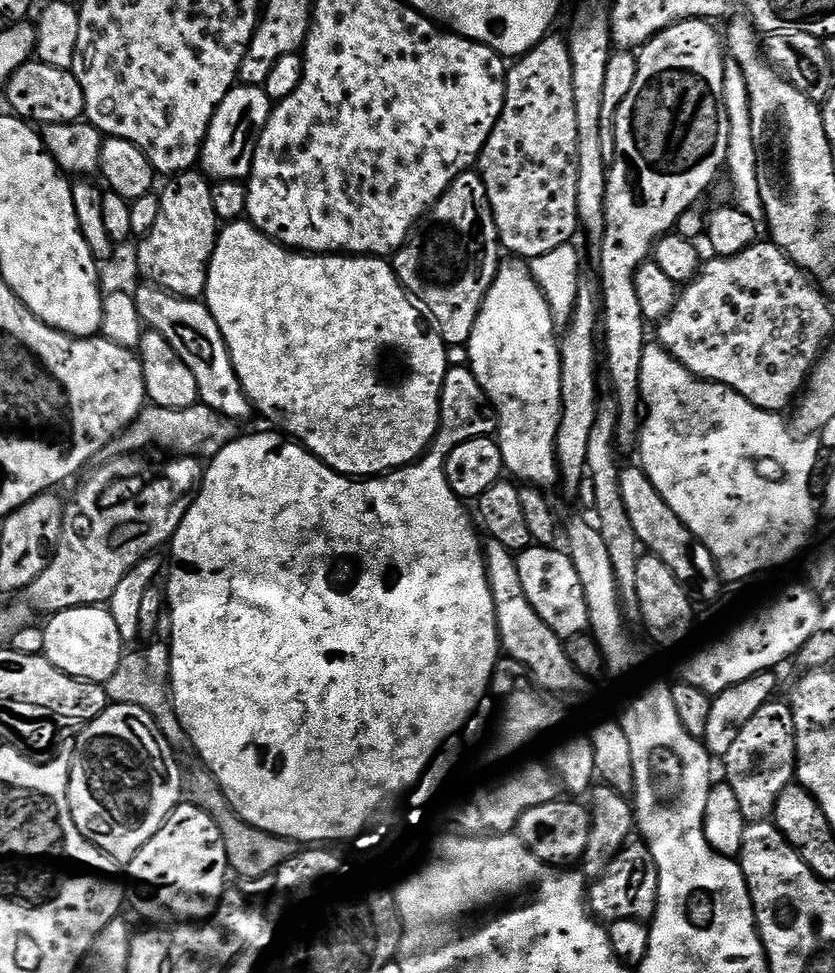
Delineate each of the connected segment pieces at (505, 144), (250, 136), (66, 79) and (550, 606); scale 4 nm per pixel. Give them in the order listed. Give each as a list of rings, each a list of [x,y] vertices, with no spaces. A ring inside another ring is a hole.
[[[549,34],[545,36],[525,56],[519,57],[513,63],[516,64],[513,68],[511,65],[507,69],[504,82],[502,114],[498,118],[498,122],[486,142],[486,146],[480,151],[478,161],[478,171],[482,179],[484,179],[486,194],[490,198],[494,222],[500,235],[500,247],[505,253],[511,254],[513,257],[525,262],[530,262],[542,254],[550,254],[550,250],[558,250],[558,246],[563,244],[573,243],[574,237],[572,235],[578,232],[578,221],[576,218],[576,211],[578,210],[578,162],[576,161],[576,155],[578,154],[578,114],[574,110],[574,70],[572,69],[572,55],[568,49],[567,39],[563,35],[561,37],[556,35]]]
[[[237,86],[228,91],[226,98],[222,98],[216,108],[204,139],[204,149],[200,151],[198,164],[204,175],[213,181],[247,181],[248,175],[252,173],[256,141],[260,139],[273,107],[274,102],[266,95],[263,87]]]
[[[35,58],[14,70],[2,96],[8,99],[8,104],[12,107],[9,109],[15,115],[36,126],[74,124],[84,116],[82,86],[78,86],[78,78],[74,78],[74,74],[67,68],[43,64]]]
[[[529,546],[516,556],[516,566],[524,596],[530,606],[534,606],[538,618],[542,618],[542,622],[546,622],[556,636],[567,638],[583,633],[588,628],[589,593],[571,555],[558,549],[556,546]]]

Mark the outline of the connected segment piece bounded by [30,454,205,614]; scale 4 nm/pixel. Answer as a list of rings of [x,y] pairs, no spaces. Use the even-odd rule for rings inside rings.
[[[120,454],[97,472],[87,473],[88,481],[76,492],[76,501],[67,505],[64,523],[60,526],[60,540],[52,550],[46,570],[32,583],[31,607],[43,614],[61,612],[82,606],[107,605],[118,588],[118,582],[139,560],[153,555],[159,544],[167,545],[178,530],[190,501],[203,477],[205,465],[195,456],[177,455],[165,464],[151,464],[140,454]]]

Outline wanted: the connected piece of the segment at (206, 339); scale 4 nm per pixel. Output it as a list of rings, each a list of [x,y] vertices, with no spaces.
[[[155,286],[143,287],[134,292],[138,314],[151,331],[162,334],[162,338],[170,342],[177,358],[190,366],[190,374],[194,374],[194,382],[198,382],[199,403],[228,420],[243,422],[248,415],[253,415],[254,409],[240,389],[222,330],[218,330],[218,322],[214,322],[207,304],[200,300],[183,300]]]

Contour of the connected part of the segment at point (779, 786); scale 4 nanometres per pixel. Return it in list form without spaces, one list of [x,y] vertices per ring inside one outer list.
[[[787,703],[764,704],[746,722],[744,731],[738,734],[734,746],[730,746],[726,763],[741,780],[731,781],[731,788],[738,798],[740,813],[745,821],[764,820],[776,811],[776,800],[785,788],[793,783],[796,770],[796,736],[792,728],[797,727],[795,715]]]

